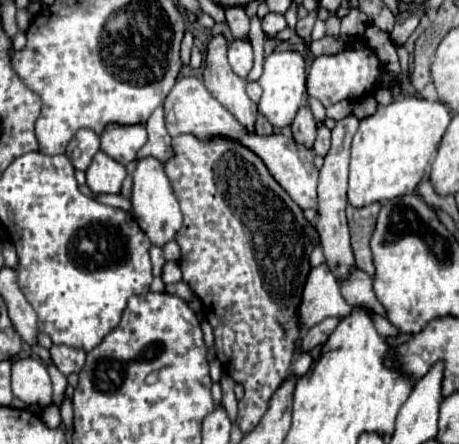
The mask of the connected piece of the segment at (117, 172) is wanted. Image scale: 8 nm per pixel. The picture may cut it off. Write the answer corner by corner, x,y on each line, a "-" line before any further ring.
99,151
89,169
85,171
87,175
87,187
97,195
97,193
119,193
121,183
127,175
125,167
117,161
113,161
109,155

